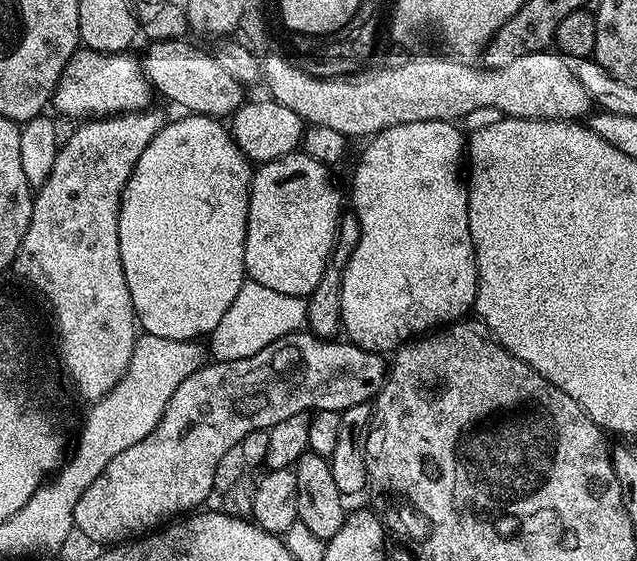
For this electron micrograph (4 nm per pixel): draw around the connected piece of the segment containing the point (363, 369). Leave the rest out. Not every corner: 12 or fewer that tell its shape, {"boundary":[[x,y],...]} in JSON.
{"boundary":[[302,328],[206,361],[73,522],[196,511],[217,465],[295,413],[372,403],[387,358]]}

